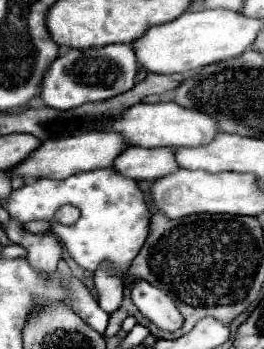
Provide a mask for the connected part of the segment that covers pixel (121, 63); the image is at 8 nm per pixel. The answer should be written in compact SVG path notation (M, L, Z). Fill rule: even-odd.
M130 43L90 47L90 49L68 49L46 69L40 83L40 99L54 109L74 109L82 103L110 99L114 95L126 93L134 87L134 77L138 71L136 55ZM64 103L64 105L58 105Z

